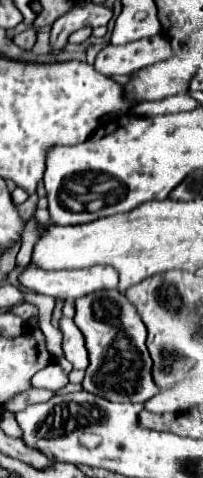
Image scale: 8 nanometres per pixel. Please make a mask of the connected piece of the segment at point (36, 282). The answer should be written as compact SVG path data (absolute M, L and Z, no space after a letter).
M28 263L18 281L34 293L46 293L54 299L78 299L98 289L118 287L118 273L112 267L102 265L90 269L46 271L34 263Z

